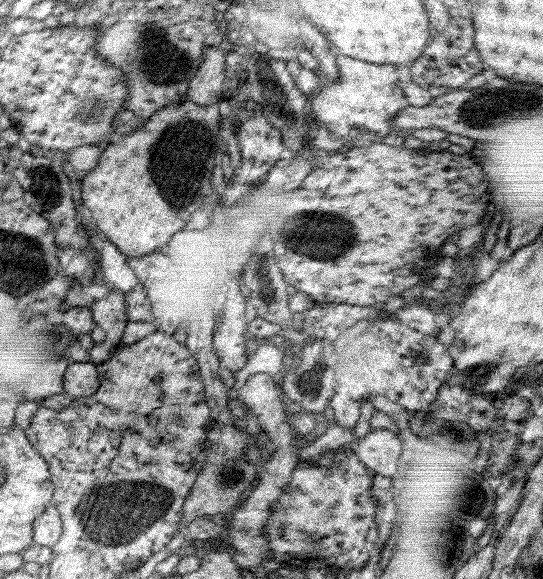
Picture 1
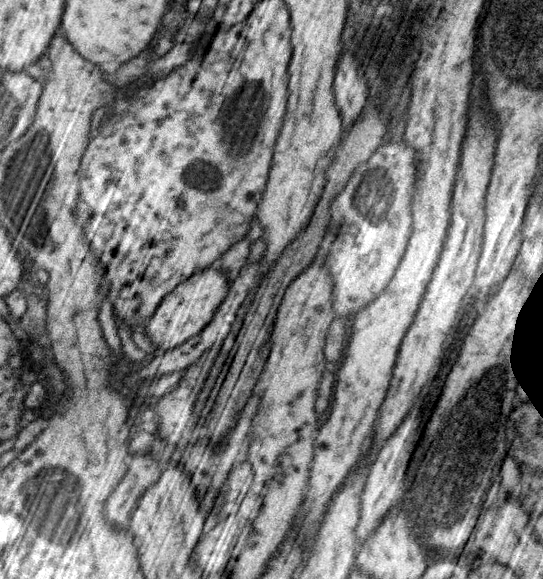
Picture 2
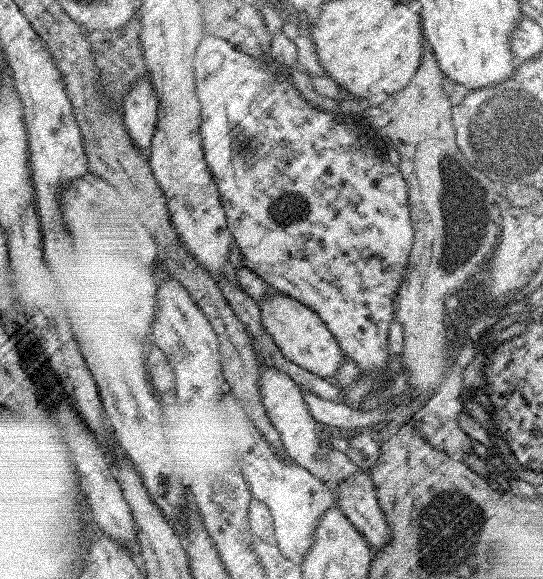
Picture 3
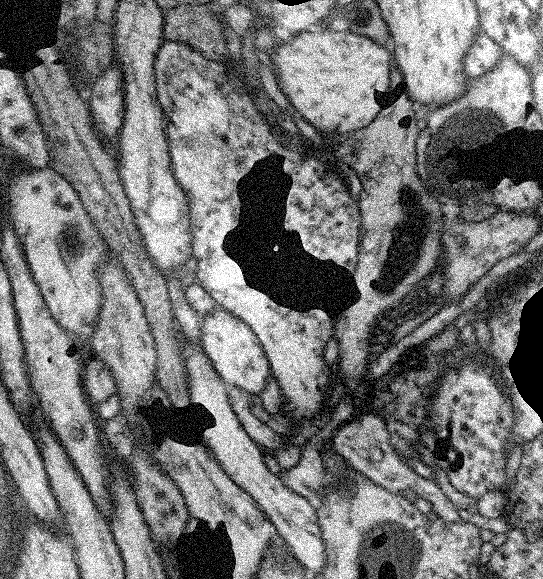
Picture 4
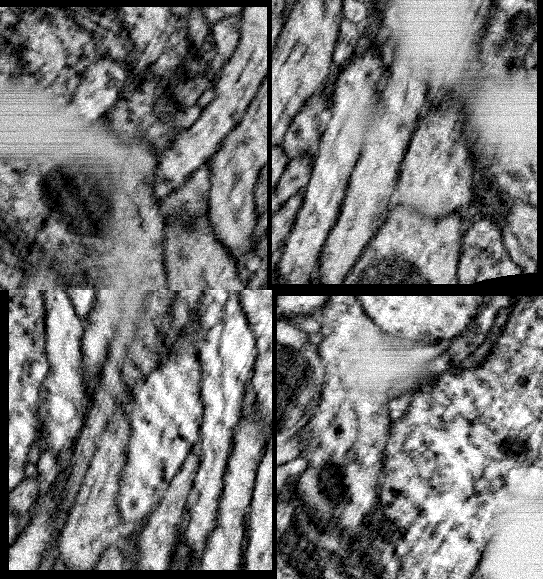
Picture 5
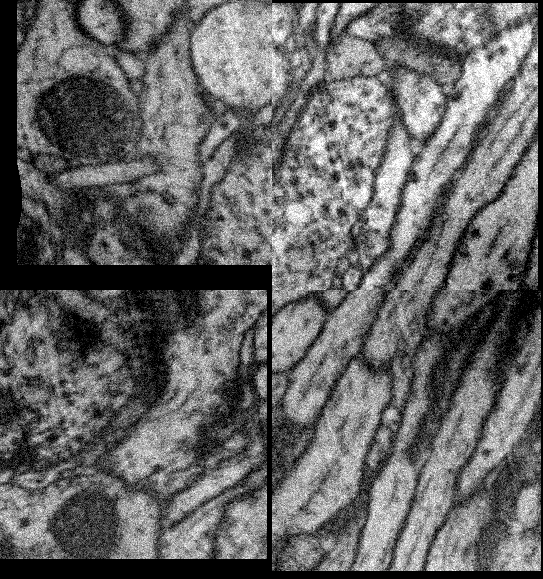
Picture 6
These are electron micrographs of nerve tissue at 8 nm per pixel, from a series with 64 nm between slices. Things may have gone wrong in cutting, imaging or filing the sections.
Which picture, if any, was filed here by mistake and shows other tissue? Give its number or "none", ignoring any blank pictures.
1

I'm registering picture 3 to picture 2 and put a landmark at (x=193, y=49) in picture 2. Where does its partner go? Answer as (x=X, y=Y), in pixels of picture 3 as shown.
(x=295, y=82)

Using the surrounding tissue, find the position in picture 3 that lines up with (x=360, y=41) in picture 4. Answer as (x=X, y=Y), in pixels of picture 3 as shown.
(x=382, y=3)

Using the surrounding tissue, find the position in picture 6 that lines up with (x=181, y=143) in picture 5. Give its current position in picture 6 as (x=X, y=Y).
(x=189, y=482)

